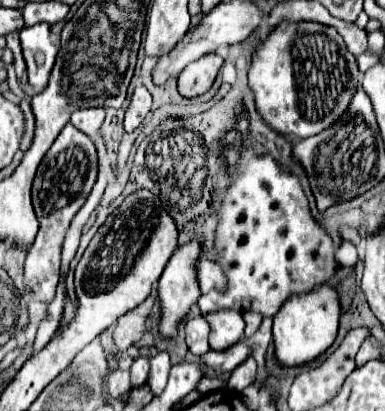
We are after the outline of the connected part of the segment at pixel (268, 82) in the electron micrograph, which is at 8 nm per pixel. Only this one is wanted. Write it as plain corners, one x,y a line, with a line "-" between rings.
282,23
268,35
268,39
262,43
262,49
254,53
248,71
258,113
274,131
292,139
312,137
330,127
348,109
358,85
358,75
356,57
346,49
338,31
320,23

